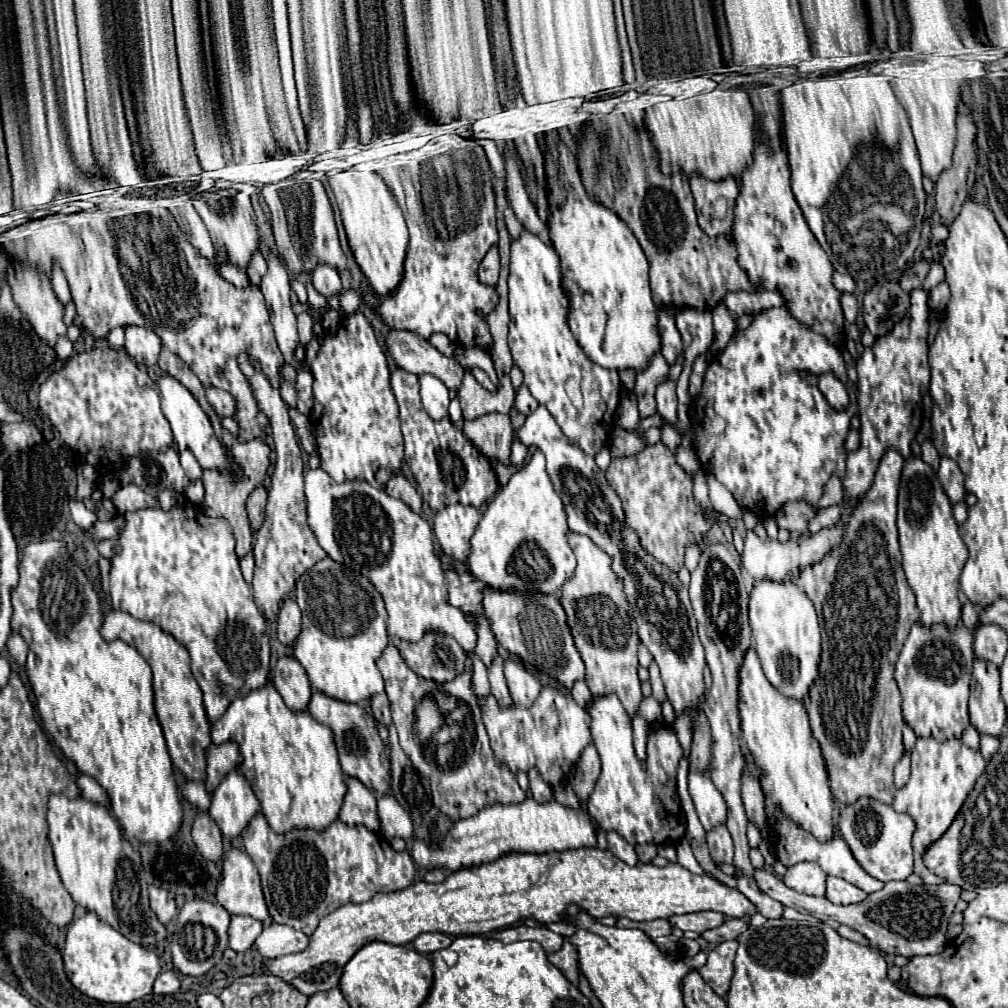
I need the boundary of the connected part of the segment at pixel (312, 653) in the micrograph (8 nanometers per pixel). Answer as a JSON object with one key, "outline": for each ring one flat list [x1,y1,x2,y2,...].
{"outline":[[326,557,306,571,296,583,296,603,302,611,302,633,294,641,294,657,306,669,312,689,346,703,362,703,382,693,384,681,376,661,382,657,388,645,386,609,380,593,374,589,374,585,370,585,370,579]]}

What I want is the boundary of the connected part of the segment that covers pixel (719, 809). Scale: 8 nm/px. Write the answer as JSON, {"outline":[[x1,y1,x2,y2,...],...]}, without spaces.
{"outline":[[688,773,688,791,694,801,698,819,706,831,714,829,720,823,726,823,726,801,722,793,714,787,712,779,704,773]]}

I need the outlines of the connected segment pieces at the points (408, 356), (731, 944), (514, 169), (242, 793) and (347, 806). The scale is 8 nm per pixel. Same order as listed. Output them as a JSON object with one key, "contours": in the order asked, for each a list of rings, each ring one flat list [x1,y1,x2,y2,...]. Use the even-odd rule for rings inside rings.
{"contours":[[[390,331,386,345,392,359,404,371,414,375,430,373,438,377,448,389,460,389,464,377,462,365,454,357,440,353,434,345,430,345,430,341,410,331]],[[724,941,724,943,716,945,716,947,708,953,706,965,698,971,700,977,702,977,702,979,714,989,714,993,718,993,720,997,724,997,724,995,728,993,730,979,732,979,732,975,734,975,736,949,738,949,738,943,736,943,736,941]],[[504,149,504,163,506,163,506,187,508,187,508,199,510,205,518,217,518,221,522,221,522,225,532,231,532,233,542,233,546,229,546,225,540,221,534,203,528,197,524,179,522,179,522,171,512,155,510,149]],[[230,771,214,789,212,805,208,811,220,827,222,835,226,839,234,839,260,811,260,803,250,783,238,771]],[[346,777,346,795,340,819,346,825,366,825,370,831,378,831,376,795,354,777]]]}

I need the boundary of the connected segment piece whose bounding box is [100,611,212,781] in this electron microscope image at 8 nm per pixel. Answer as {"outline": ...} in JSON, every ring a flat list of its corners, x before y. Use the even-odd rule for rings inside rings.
{"outline":[[108,611,102,621,100,629,102,637,106,641,120,639,132,647,138,649,142,657,152,665,154,675,154,707,158,721,162,725,168,753,172,757,174,767,178,767,186,779,190,781,204,781,206,779,206,749,210,747,210,723,206,717,206,709,202,703,202,691,190,671,190,655,186,647,174,639,170,633,166,633,162,627,132,617,124,611],[196,739,198,747,192,749,190,741]]}

